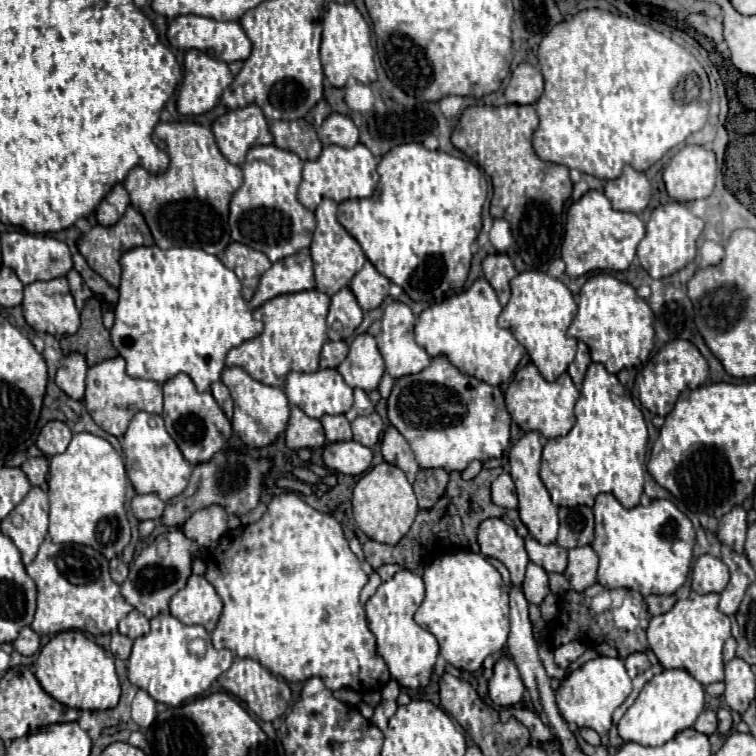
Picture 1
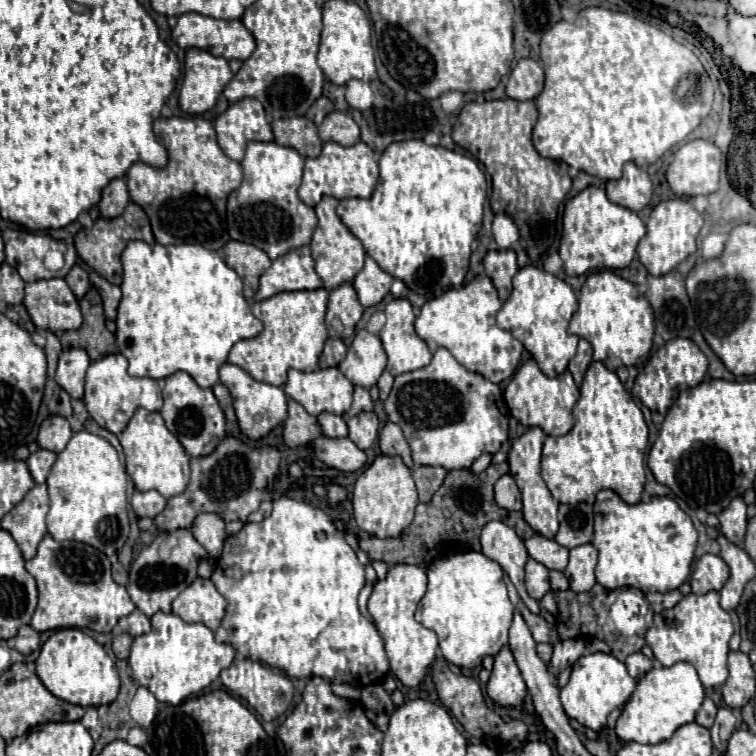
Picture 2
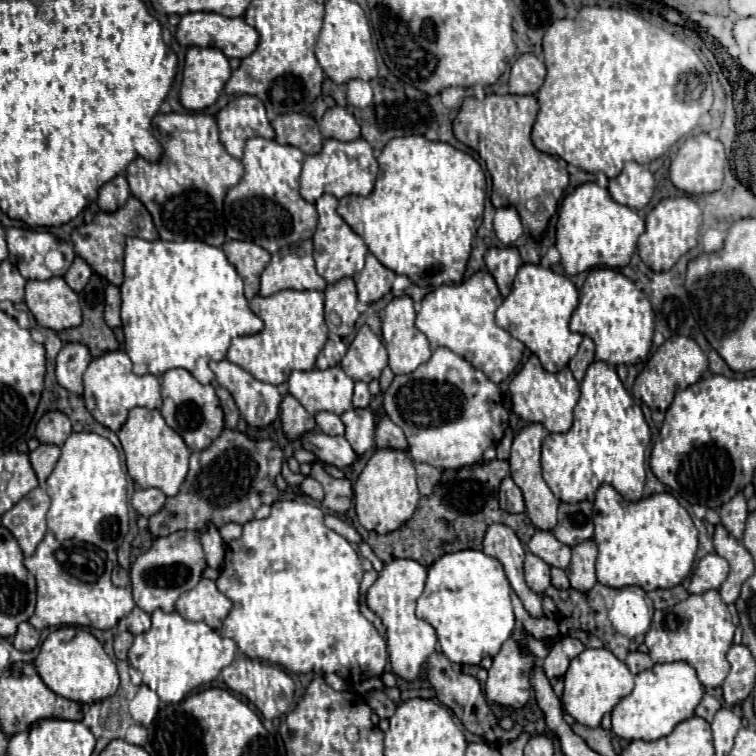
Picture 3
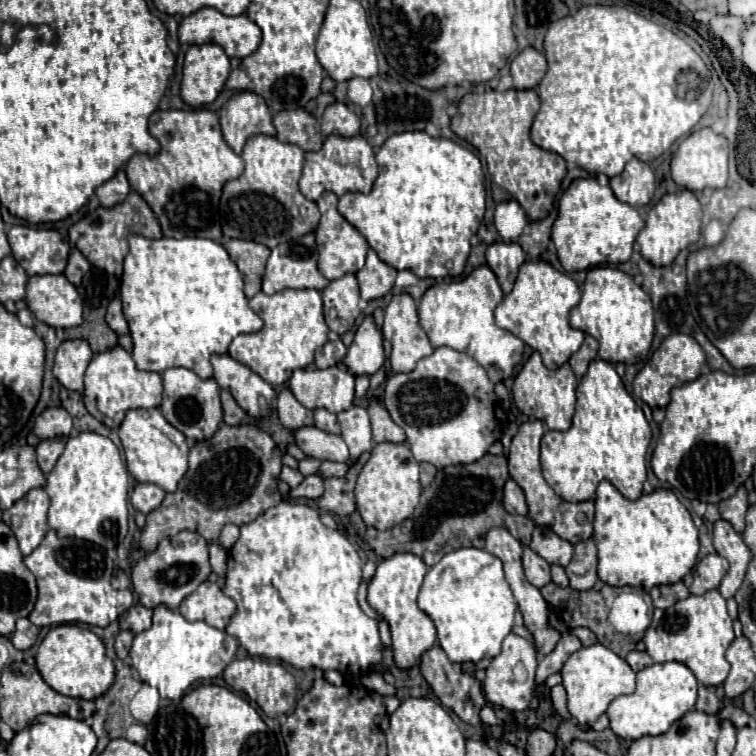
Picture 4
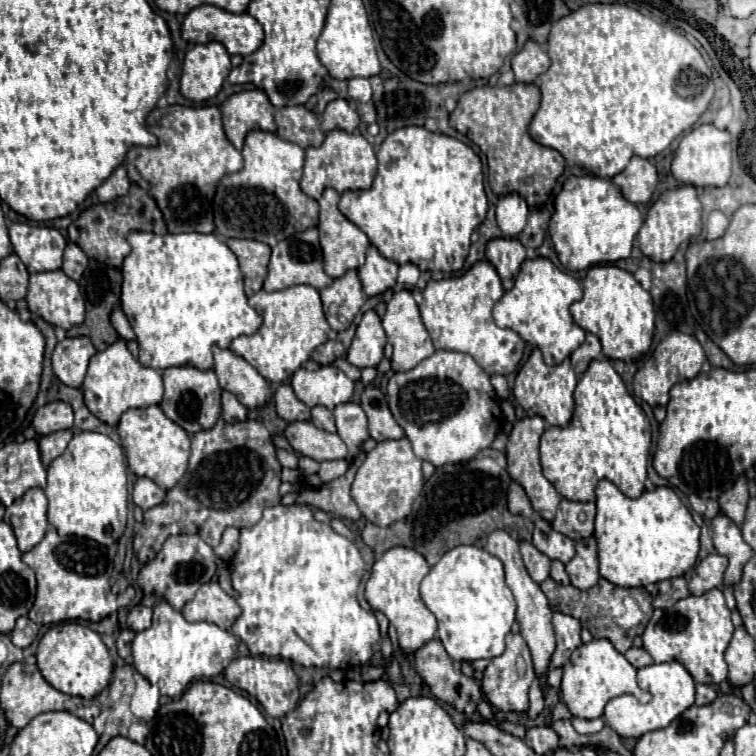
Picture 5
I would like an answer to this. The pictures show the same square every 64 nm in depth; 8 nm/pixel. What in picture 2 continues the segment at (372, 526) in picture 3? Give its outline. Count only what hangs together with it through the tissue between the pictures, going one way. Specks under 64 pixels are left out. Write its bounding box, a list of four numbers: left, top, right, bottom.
[352,454,418,538]

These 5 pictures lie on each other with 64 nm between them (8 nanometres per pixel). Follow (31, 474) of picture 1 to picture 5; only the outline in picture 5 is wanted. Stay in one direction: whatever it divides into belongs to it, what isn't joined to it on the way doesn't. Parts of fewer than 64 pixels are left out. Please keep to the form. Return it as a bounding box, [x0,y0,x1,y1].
[40,430,74,466]

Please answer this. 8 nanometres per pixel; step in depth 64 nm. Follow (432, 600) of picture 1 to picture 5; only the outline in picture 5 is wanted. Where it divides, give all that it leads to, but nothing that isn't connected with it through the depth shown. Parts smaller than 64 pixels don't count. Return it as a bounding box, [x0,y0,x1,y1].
[420,546,516,660]

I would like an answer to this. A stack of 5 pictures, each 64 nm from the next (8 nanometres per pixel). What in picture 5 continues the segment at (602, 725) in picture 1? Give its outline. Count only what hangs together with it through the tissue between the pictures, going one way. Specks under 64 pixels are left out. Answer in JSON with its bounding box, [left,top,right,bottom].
[562,638,638,718]

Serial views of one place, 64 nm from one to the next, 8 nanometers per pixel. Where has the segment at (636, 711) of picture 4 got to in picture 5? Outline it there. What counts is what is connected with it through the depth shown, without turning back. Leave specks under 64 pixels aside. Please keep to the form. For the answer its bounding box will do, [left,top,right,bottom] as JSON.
[604,662,694,738]

